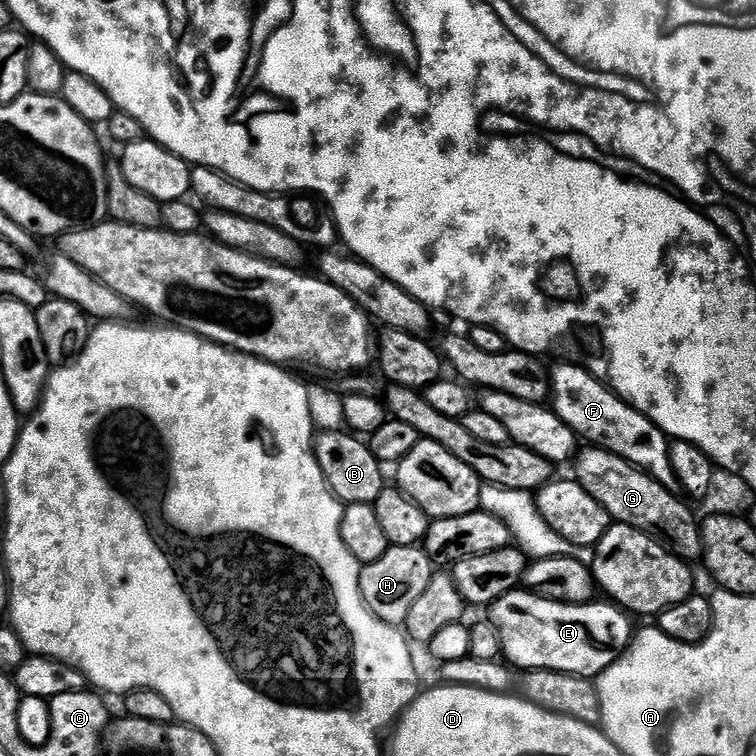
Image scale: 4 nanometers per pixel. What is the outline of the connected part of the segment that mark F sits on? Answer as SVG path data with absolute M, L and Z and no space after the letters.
M567 362L559 365L557 372L551 373L551 395L556 396L554 411L559 414L564 424L572 427L577 437L584 436L589 445L598 448L607 448L608 451L621 456L635 468L654 477L662 486L675 489L677 487L676 475L670 466L668 453L669 437L650 418L646 418L638 410L634 410L621 396L616 395L607 384L590 375L579 364Z

